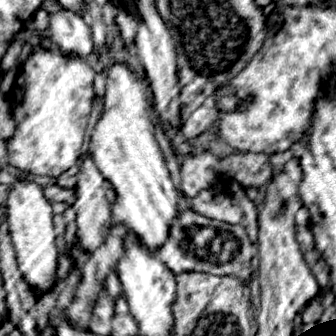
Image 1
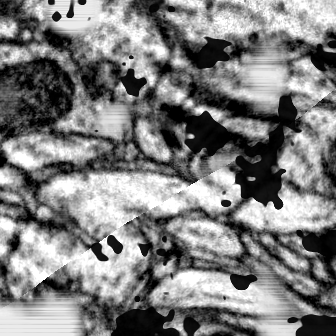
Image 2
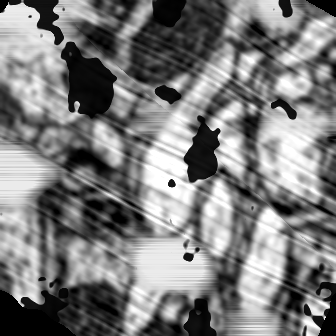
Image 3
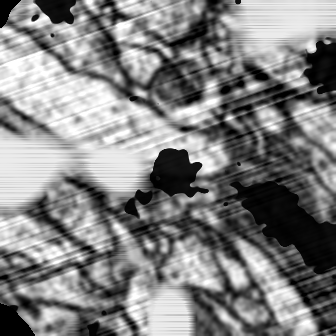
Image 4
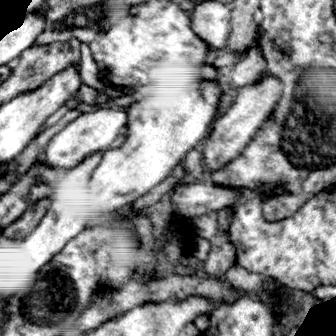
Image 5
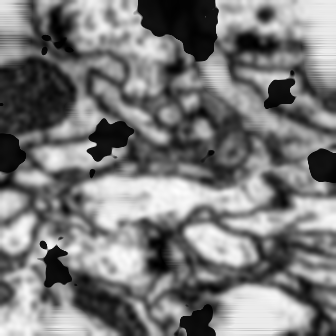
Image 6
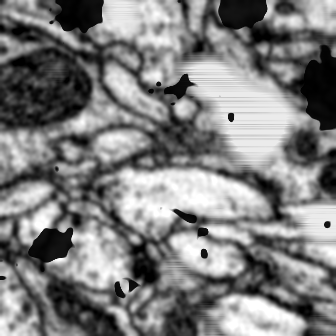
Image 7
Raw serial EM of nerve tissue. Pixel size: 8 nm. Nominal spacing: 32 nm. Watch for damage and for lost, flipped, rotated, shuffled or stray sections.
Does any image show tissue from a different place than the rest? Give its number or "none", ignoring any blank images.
4

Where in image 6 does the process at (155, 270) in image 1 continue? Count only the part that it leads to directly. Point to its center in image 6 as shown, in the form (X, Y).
(303, 214)

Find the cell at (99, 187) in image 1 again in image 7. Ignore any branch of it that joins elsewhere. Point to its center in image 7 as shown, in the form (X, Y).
(219, 261)

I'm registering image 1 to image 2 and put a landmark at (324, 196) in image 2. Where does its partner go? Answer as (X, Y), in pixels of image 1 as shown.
(177, 333)

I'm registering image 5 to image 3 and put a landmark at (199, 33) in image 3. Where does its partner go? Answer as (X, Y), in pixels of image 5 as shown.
(310, 103)

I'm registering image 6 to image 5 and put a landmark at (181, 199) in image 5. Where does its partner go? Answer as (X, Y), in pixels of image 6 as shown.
(167, 146)

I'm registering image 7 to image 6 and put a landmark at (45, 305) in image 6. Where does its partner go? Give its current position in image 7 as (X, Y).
(28, 314)

